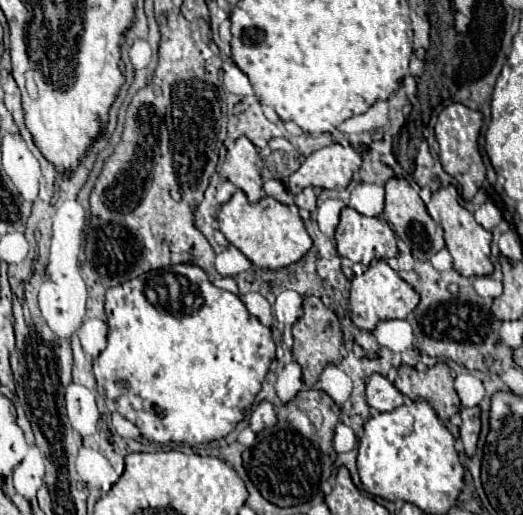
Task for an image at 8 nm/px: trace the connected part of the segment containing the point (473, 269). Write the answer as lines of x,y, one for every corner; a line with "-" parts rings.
453,185
442,187
432,194
432,200
428,202
430,216
444,228
444,240
446,248
452,254
454,270
458,270
462,276
486,276
492,274
492,262
490,262
490,240
492,234
484,230
474,216
458,204
459,194

